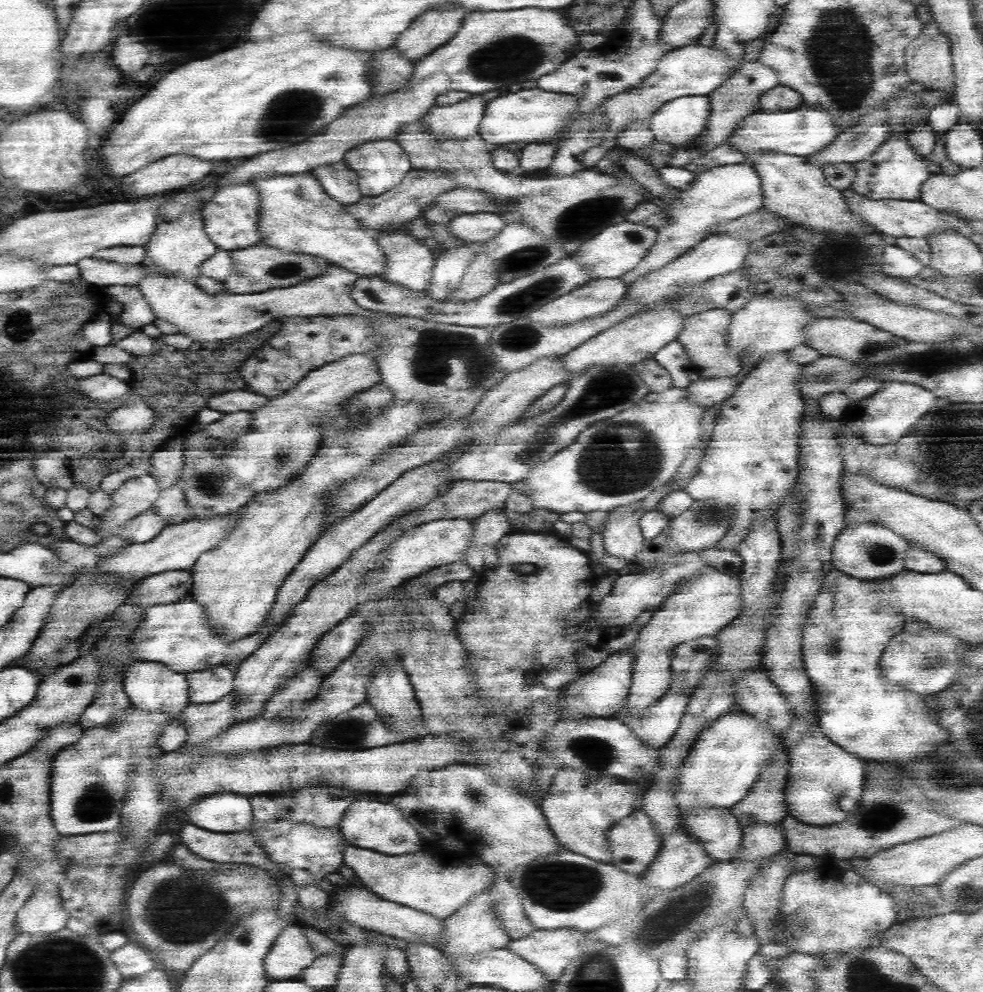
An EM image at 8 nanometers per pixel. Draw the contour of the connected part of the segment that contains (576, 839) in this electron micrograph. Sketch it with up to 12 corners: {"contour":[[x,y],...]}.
{"contour":[[560,770],[540,808],[564,850],[612,864],[634,792]]}

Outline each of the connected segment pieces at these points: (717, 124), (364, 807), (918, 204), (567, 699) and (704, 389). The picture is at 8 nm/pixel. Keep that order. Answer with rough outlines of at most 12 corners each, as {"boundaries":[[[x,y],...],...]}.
{"boundaries":[[[742,62],[710,94],[700,136],[674,144],[664,168],[686,168],[724,146],[780,70]],[[354,802],[340,832],[350,846],[380,854],[422,850],[402,810]],[[842,190],[850,212],[888,236],[952,230],[922,200],[872,200]],[[634,652],[610,656],[560,690],[560,708],[618,712]],[[738,374],[698,378],[688,396],[700,406],[722,404],[738,390]]]}

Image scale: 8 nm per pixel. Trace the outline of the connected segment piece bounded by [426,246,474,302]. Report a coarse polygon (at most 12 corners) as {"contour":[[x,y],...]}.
{"contour":[[472,246],[436,258],[426,296],[438,302],[458,292]]}

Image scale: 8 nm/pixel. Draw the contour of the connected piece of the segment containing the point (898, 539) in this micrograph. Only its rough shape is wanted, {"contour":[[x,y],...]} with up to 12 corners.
{"contour":[[888,526],[842,530],[832,568],[854,578],[906,570],[910,542]]}

